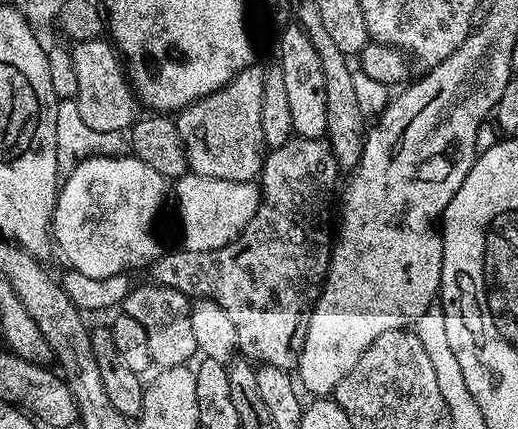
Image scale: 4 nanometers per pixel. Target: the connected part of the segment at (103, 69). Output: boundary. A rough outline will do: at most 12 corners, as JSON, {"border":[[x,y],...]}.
{"border":[[104,38],[73,43],[75,101],[90,130],[123,133],[138,99]]}

